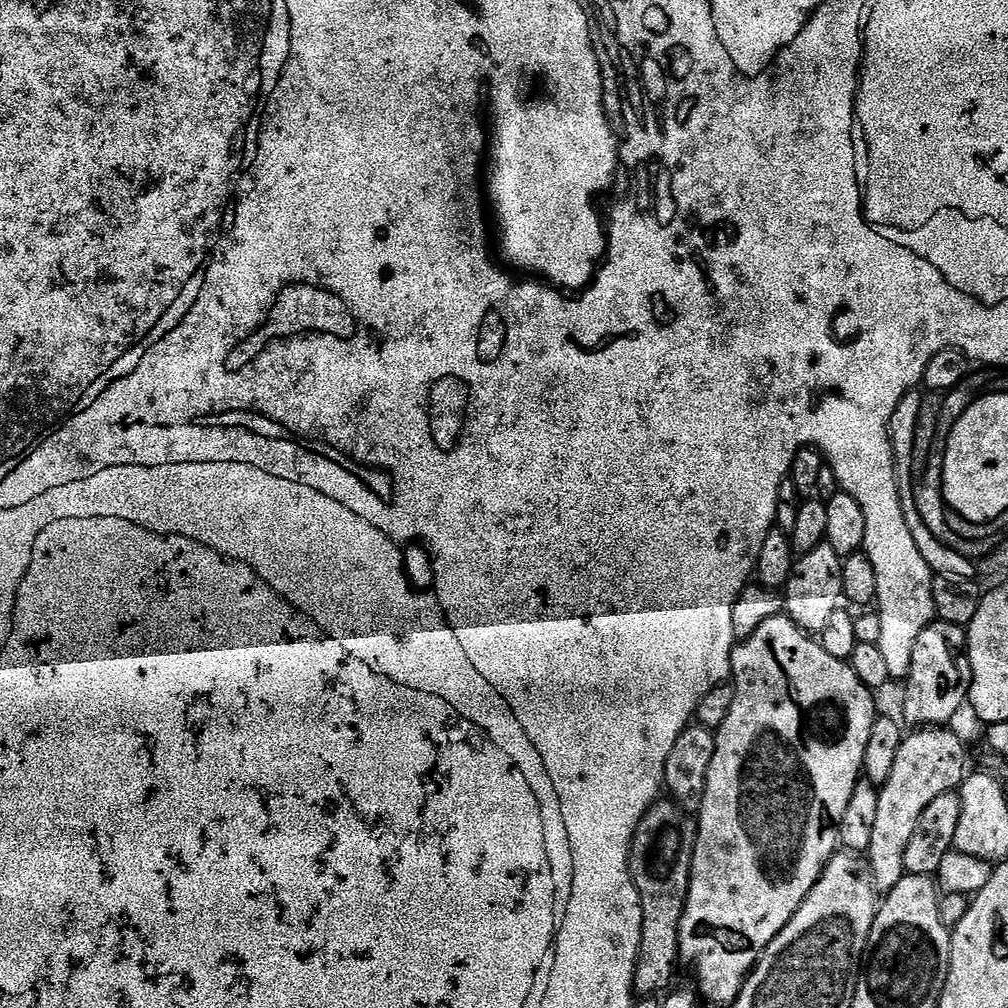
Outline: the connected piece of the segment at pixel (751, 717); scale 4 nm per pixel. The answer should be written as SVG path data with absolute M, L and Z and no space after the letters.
M787 614L766 618L766 622L762 622L762 626L754 630L749 640L741 640L733 647L731 679L736 689L734 706L730 706L726 722L715 729L716 749L706 776L706 794L698 813L690 890L678 934L680 959L685 965L688 963L690 967L696 968L694 984L699 995L703 999L705 996L712 1004L724 1006L731 1006L738 998L744 981L760 961L760 955L766 950L766 946L770 946L770 942L774 942L778 933L788 925L790 918L794 918L798 906L802 906L806 894L810 894L824 872L829 858L836 855L840 844L842 817L846 814L846 806L850 806L850 798L854 798L854 786L862 778L866 742L870 742L870 730L878 715L876 700L872 697L875 696L873 689L867 688L858 678L858 674L854 674L851 663L826 654L819 639L803 632Z

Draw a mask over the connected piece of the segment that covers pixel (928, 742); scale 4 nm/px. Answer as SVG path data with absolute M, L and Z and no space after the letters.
M924 726L919 730L909 731L898 750L898 758L894 758L894 770L890 770L890 778L880 788L878 818L874 821L874 834L870 837L866 859L872 868L872 880L881 893L887 894L891 888L898 886L898 882L902 882L906 874L906 846L910 846L910 838L914 838L914 830L918 827L918 818L922 818L922 810L926 810L926 806L930 806L930 802L934 802L938 794L959 789L966 779L969 771L968 752L952 730L948 726Z

